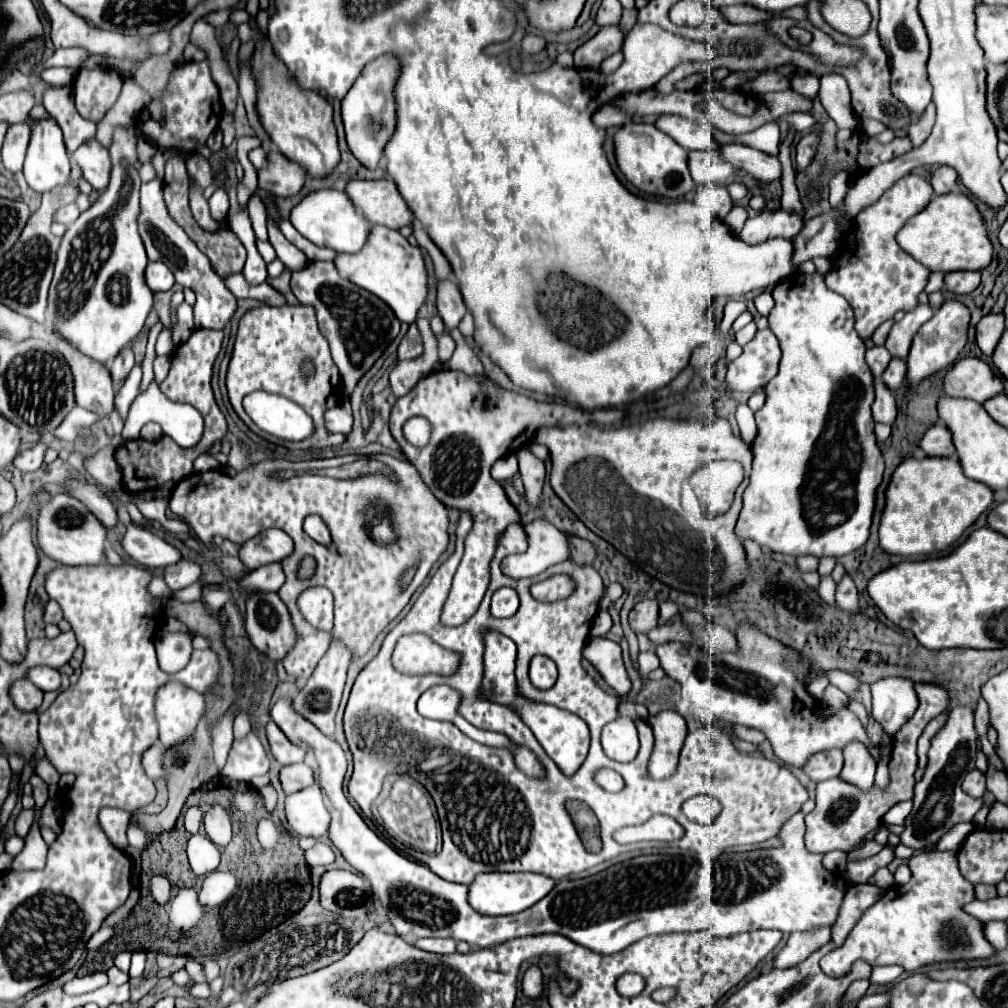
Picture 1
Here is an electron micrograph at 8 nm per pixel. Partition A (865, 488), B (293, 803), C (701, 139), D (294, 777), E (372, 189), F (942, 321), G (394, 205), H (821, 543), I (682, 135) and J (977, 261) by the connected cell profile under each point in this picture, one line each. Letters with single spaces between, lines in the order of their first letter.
A H
B
C I
D
E G
F
J

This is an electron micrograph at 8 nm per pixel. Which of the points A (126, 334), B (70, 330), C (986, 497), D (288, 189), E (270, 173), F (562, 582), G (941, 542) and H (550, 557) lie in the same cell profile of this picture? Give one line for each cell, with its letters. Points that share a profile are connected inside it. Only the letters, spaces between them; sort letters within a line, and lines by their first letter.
A B
C G
D E
F
H

